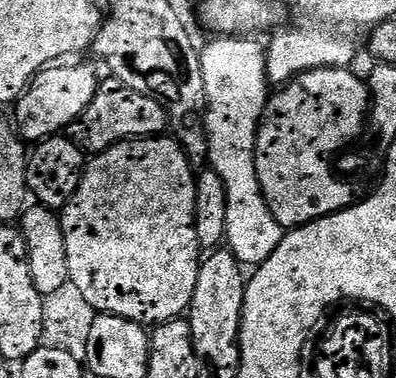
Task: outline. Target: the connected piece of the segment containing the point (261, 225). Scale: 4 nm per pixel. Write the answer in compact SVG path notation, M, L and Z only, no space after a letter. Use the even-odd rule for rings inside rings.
M229 36L226 38L215 38L212 44L202 45L201 51L199 53L199 61L201 62L201 74L205 78L205 94L207 95L207 115L205 117L207 121L207 160L209 161L210 171L215 172L221 178L221 182L225 182L225 194L227 195L227 209L225 210L225 222L227 223L227 239L225 241L226 247L233 253L236 258L239 259L239 263L244 266L258 266L264 264L265 261L269 258L269 254L273 254L273 250L277 250L277 246L281 246L281 242L283 241L285 230L279 223L277 222L277 218L273 218L273 214L269 210L269 206L265 202L265 198L263 197L263 191L261 190L261 186L259 185L259 179L257 178L257 166L255 165L255 143L257 142L257 134L259 133L259 123L263 120L263 112L267 108L267 102L269 99L269 91L267 92L267 88L269 89L269 81L267 79L267 49L261 43L258 44L258 39L255 38L240 38L238 36Z

